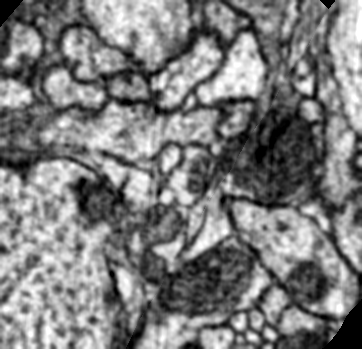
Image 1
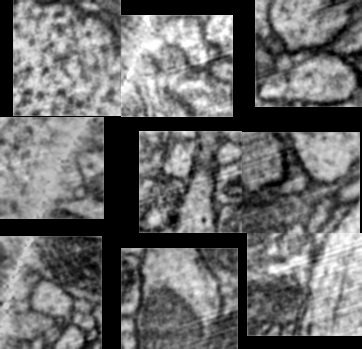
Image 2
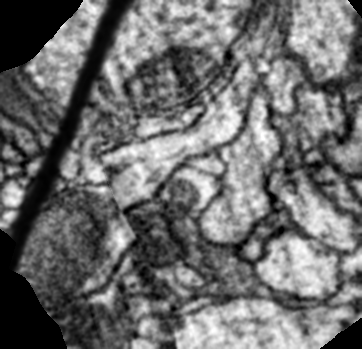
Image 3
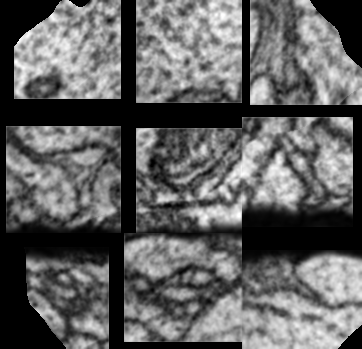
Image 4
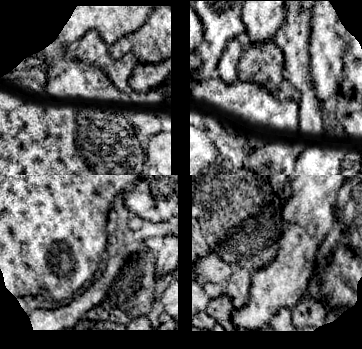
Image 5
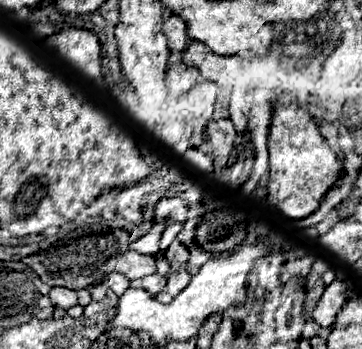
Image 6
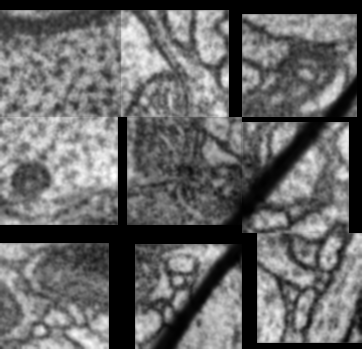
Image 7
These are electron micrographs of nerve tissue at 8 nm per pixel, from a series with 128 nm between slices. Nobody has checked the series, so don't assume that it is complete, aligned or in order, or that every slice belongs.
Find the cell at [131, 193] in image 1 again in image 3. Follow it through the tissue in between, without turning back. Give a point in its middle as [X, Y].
[150, 127]

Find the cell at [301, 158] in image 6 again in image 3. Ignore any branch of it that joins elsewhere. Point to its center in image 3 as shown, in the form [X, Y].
[245, 203]

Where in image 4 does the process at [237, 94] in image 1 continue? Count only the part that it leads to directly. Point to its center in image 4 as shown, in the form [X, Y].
[345, 269]

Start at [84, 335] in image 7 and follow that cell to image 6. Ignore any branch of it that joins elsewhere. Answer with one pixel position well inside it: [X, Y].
[117, 283]

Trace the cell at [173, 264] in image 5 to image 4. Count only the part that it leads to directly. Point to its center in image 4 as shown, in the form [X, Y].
[24, 210]

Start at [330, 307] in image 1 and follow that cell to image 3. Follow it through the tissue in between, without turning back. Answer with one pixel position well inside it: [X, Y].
[71, 249]

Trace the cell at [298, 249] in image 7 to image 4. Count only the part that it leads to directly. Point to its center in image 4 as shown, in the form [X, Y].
[193, 277]

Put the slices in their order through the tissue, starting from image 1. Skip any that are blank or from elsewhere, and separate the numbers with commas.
1, 2, 3, 4, 5, 6, 7

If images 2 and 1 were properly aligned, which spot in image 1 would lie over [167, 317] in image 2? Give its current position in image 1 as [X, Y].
[287, 261]

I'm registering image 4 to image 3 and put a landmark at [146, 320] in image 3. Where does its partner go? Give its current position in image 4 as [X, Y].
[184, 263]

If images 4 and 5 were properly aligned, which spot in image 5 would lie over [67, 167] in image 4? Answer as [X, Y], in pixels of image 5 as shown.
[119, 241]

